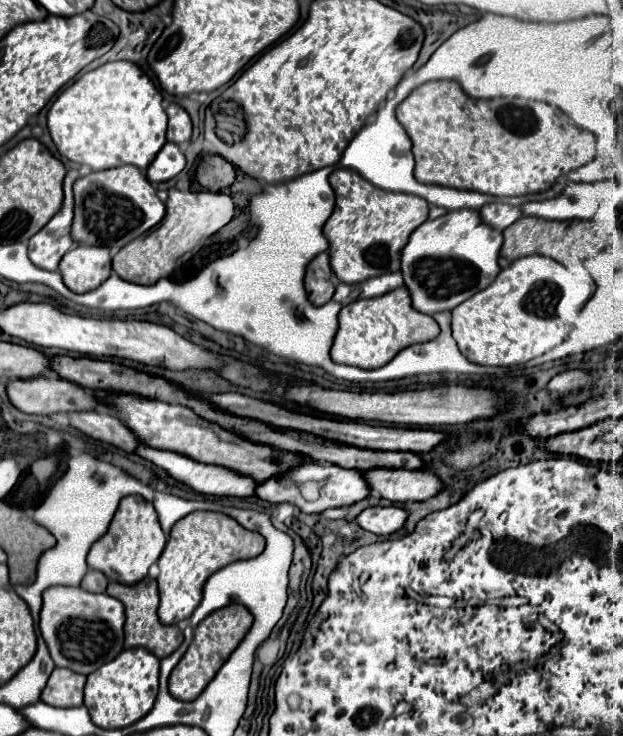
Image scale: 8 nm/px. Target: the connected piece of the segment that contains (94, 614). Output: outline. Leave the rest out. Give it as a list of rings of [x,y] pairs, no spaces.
[[[53,586],[43,592],[39,630],[55,666],[79,674],[95,672],[123,650],[123,624],[125,608],[109,594],[93,594],[69,586]]]

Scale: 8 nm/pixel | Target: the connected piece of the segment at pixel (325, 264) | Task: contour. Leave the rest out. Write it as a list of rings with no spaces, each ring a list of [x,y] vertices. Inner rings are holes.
[[[321,252],[311,260],[305,274],[305,288],[309,294],[309,300],[315,306],[323,306],[331,300],[335,288],[331,284],[331,266],[329,266],[329,254]]]

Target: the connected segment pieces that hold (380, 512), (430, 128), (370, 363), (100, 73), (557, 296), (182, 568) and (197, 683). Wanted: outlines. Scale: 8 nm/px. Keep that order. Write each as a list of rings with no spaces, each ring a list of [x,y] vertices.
[[[371,506],[371,508],[365,508],[357,518],[355,522],[373,532],[373,534],[379,534],[379,536],[389,536],[393,532],[397,532],[403,522],[407,518],[407,512],[403,508],[397,508],[397,506]]]
[[[437,80],[415,88],[399,106],[397,120],[413,142],[415,178],[425,184],[439,184],[461,190],[477,190],[493,196],[523,196],[549,190],[559,174],[567,174],[595,156],[595,136],[589,130],[577,128],[555,106],[535,100],[493,98],[473,100],[457,82]]]
[[[405,286],[391,290],[379,298],[357,300],[347,304],[339,312],[339,330],[331,348],[331,360],[337,364],[349,364],[357,368],[381,368],[395,358],[397,352],[411,344],[433,340],[439,334],[439,324],[411,308],[411,298]]]
[[[109,62],[105,66],[99,66],[97,70],[83,74],[77,82],[73,82],[57,96],[47,114],[49,134],[61,156],[77,164],[87,164],[91,170],[107,170],[123,164],[133,164],[145,170],[167,142],[165,140],[167,114],[161,106],[161,100],[163,100],[161,92],[137,64]]]
[[[523,256],[501,270],[485,290],[451,310],[453,338],[461,354],[473,364],[523,364],[549,352],[569,336],[577,314],[593,292],[595,284],[589,274],[571,274],[553,258]]]
[[[199,510],[181,518],[167,540],[163,554],[157,560],[161,570],[157,578],[159,603],[159,620],[163,624],[177,624],[185,618],[191,618],[195,608],[201,602],[201,590],[205,580],[219,568],[235,562],[259,556],[265,548],[265,538],[259,532],[245,530],[237,520],[223,512]]]
[[[229,604],[225,608],[211,612],[203,622],[199,622],[199,626],[195,628],[191,646],[187,648],[187,652],[179,660],[179,664],[173,668],[173,672],[169,676],[169,692],[177,700],[195,700],[205,690],[205,686],[215,678],[215,674],[225,664],[229,654],[243,640],[243,636],[251,628],[251,624],[253,624],[253,614],[241,604]]]

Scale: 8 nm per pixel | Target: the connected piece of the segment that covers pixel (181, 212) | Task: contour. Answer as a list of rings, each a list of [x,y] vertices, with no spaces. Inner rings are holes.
[[[177,188],[169,190],[167,198],[167,214],[151,232],[145,236],[139,236],[137,240],[123,246],[115,258],[113,258],[113,270],[129,282],[135,284],[153,284],[161,278],[167,278],[175,270],[177,258],[181,258],[185,252],[195,248],[195,244],[201,240],[201,236],[209,234],[213,236],[217,230],[221,230],[235,214],[235,206],[231,196],[223,192],[183,192]]]

